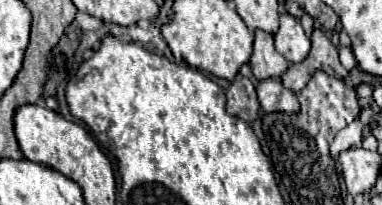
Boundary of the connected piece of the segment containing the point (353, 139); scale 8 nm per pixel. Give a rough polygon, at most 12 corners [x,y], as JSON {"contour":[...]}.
{"contour":[[356,119],[338,132],[330,154],[338,173],[339,153],[361,146],[364,125]]}

